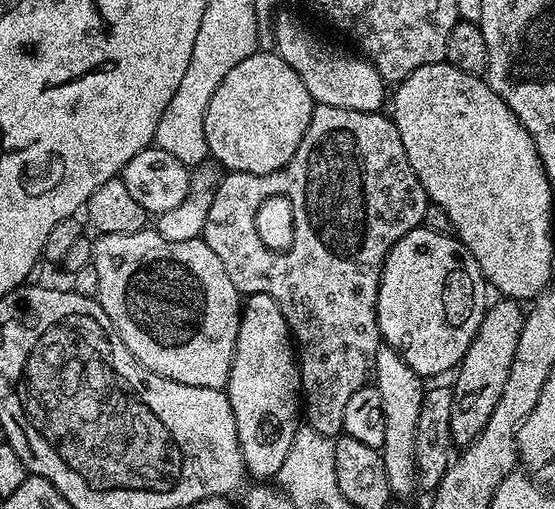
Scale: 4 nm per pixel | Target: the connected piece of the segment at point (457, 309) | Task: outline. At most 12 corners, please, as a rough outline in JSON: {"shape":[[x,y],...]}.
{"shape":[[421,225],[384,256],[380,338],[422,377],[468,352],[490,288]]}

